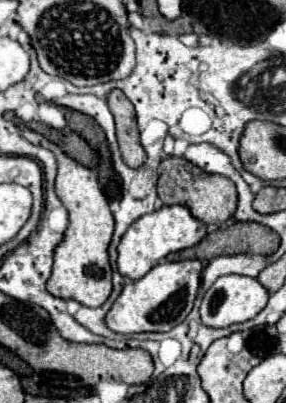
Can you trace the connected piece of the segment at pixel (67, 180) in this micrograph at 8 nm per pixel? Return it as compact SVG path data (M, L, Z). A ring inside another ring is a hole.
M23 128L21 134L37 144L37 146L45 146L47 150L51 150L57 158L57 180L55 180L55 190L59 200L63 202L63 206L69 212L69 226L65 230L65 238L61 242L61 246L57 246L55 250L55 262L53 262L53 272L51 278L47 282L47 290L63 300L77 300L83 306L101 306L109 294L111 294L111 264L109 264L109 242L113 238L113 228L115 228L115 218L109 210L109 202L105 198L105 194L99 188L99 180L97 180L97 172L81 166L79 162L75 162L73 158L69 158L59 146L55 146L53 142L49 142L45 136Z

